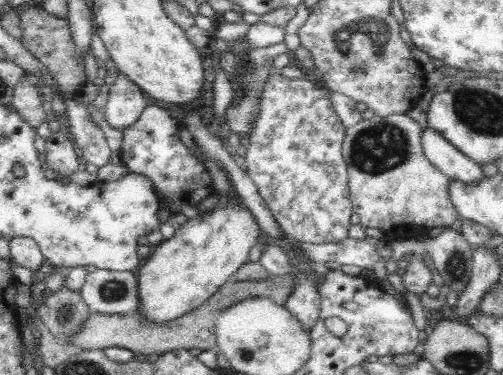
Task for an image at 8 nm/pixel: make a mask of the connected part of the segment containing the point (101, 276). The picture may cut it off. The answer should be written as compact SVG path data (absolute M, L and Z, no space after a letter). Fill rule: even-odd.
M91 268L86 283L80 292L87 306L93 312L101 314L130 314L138 310L141 304L138 274L131 271Z

